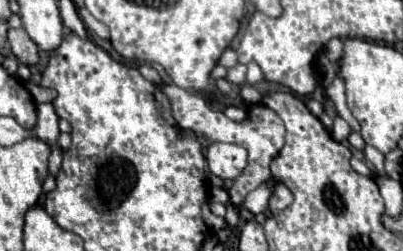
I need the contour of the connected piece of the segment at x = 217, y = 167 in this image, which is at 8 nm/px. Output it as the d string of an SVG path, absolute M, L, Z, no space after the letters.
M211 143L207 149L209 171L221 179L235 179L247 167L247 151L233 143Z

